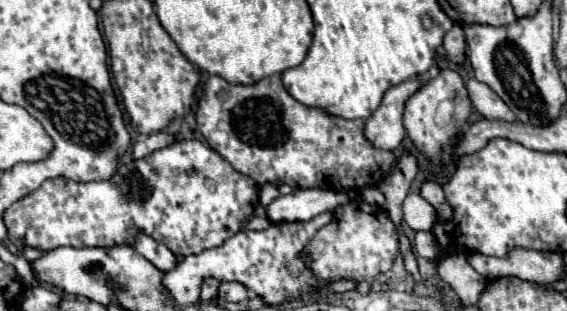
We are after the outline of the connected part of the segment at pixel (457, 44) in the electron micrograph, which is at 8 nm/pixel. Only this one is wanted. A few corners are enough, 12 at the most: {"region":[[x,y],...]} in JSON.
{"region":[[462,26],[444,36],[444,50],[450,62],[464,66]]}

